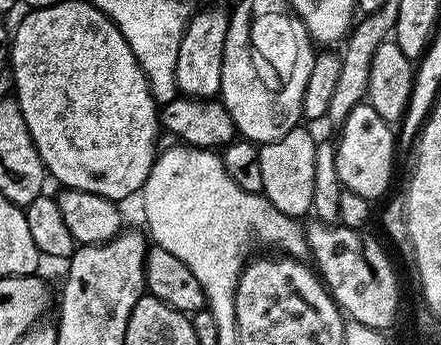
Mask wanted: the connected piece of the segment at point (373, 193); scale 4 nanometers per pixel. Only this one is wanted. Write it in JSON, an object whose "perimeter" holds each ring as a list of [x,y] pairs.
{"perimeter":[[[364,100],[349,112],[349,116],[338,127],[339,138],[335,148],[337,160],[337,176],[341,184],[348,190],[357,192],[357,196],[365,196],[376,200],[387,190],[387,173],[391,170],[391,154],[387,151],[387,142],[395,138],[392,123],[377,116],[377,108]]]}

